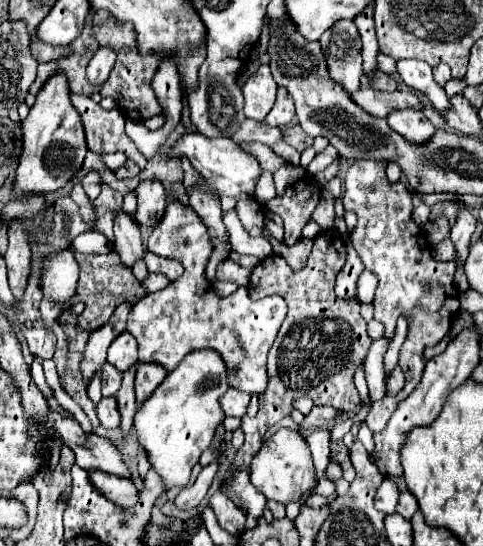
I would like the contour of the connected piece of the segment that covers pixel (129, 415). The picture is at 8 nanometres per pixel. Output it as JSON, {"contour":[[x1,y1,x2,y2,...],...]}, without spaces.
{"contour":[[136,366,128,368,124,372,124,378,122,378,122,388,118,390,116,394,116,400,118,400,118,408,120,408,120,414,122,414,122,432,126,434,134,422,134,414,136,414,136,396,134,396,134,376,136,376]]}

